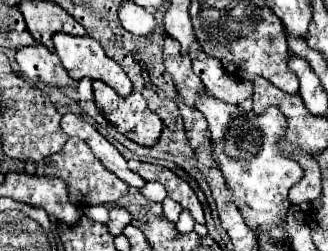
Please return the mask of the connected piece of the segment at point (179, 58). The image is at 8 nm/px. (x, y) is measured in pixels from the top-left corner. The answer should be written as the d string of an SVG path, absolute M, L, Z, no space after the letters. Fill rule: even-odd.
M164 34L162 60L164 60L164 66L178 88L178 94L184 98L184 102L188 106L194 106L194 100L198 94L204 92L204 86L202 86L200 78L192 72L190 58L180 52L180 44L174 38L170 38L168 34Z

